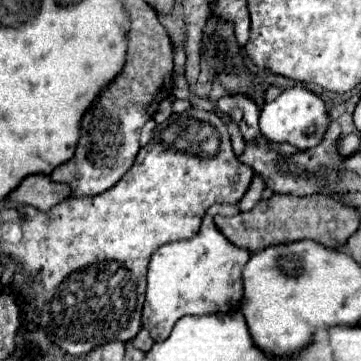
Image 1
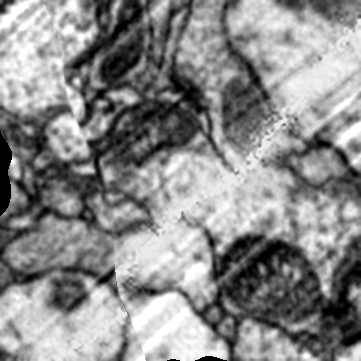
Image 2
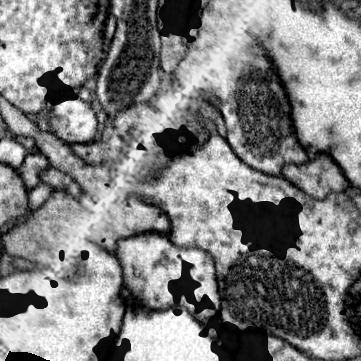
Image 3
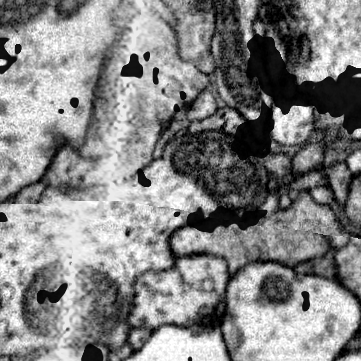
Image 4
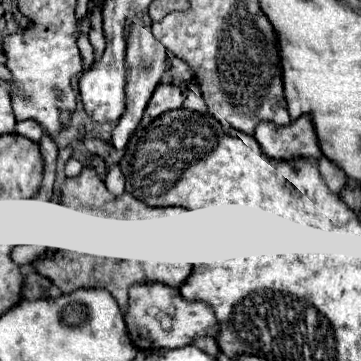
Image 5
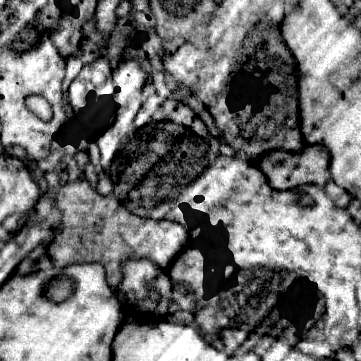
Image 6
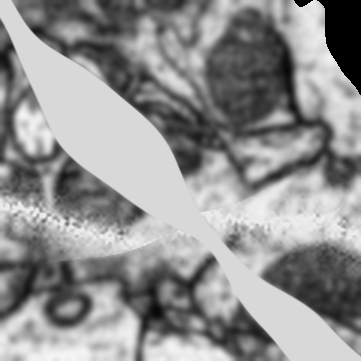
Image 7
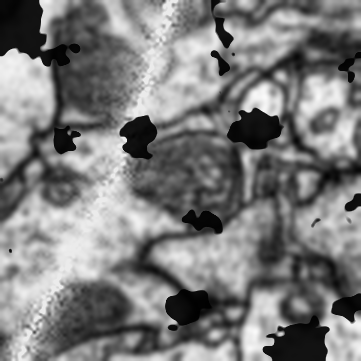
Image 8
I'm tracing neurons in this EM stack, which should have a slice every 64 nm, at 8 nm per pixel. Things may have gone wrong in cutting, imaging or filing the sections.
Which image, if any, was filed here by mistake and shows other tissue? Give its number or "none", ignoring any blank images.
none

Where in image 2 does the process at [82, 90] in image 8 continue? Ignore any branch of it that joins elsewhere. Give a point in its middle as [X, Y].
[210, 73]

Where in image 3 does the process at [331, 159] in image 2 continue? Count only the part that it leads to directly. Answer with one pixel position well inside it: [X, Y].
[323, 176]

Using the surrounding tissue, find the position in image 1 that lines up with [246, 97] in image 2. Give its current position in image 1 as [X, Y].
[102, 106]

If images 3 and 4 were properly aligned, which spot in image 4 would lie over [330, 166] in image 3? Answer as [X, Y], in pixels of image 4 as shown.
[55, 165]

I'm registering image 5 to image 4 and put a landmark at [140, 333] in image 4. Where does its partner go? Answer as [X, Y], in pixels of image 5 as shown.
[212, 345]

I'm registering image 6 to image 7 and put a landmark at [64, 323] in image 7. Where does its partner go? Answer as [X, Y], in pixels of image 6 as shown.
[52, 309]

